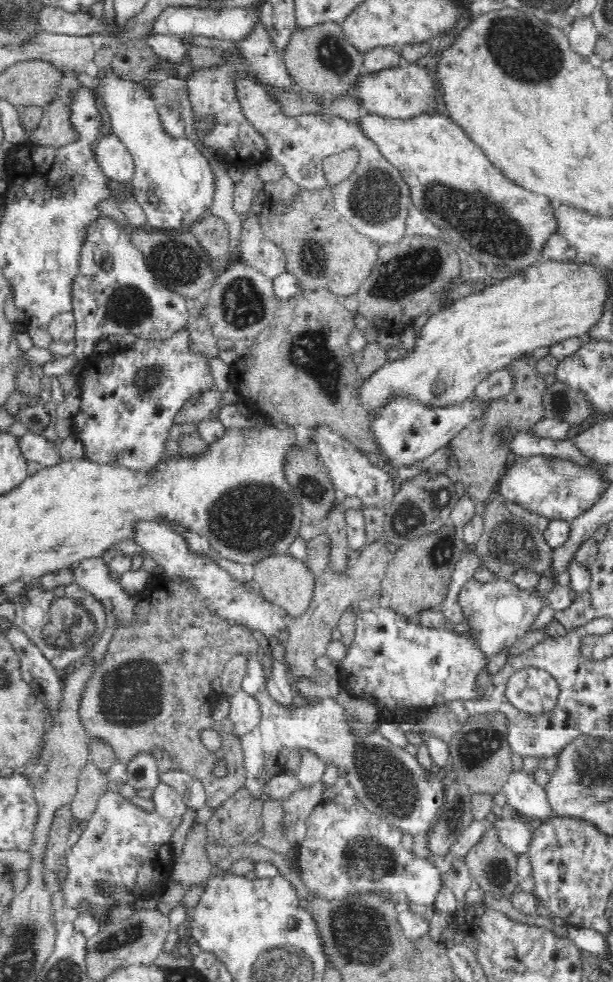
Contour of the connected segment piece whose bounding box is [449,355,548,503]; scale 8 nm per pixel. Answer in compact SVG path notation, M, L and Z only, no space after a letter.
M530 355L519 358L513 361L513 366L508 370L516 376L516 386L510 394L505 394L498 398L490 397L490 408L486 410L486 414L474 422L470 422L466 428L463 428L450 442L449 445L454 452L455 458L458 461L459 472L462 479L462 484L464 487L464 495L469 498L474 503L486 503L490 499L494 498L496 495L496 487L498 482L506 470L506 462L509 451L501 442L499 442L499 430L502 427L512 427L518 429L518 431L528 431L534 427L534 424L538 424L540 420L544 420L546 416L544 415L544 408L542 407L542 402L540 402L540 396L542 392L547 388L546 376L538 374L535 369L536 359Z

